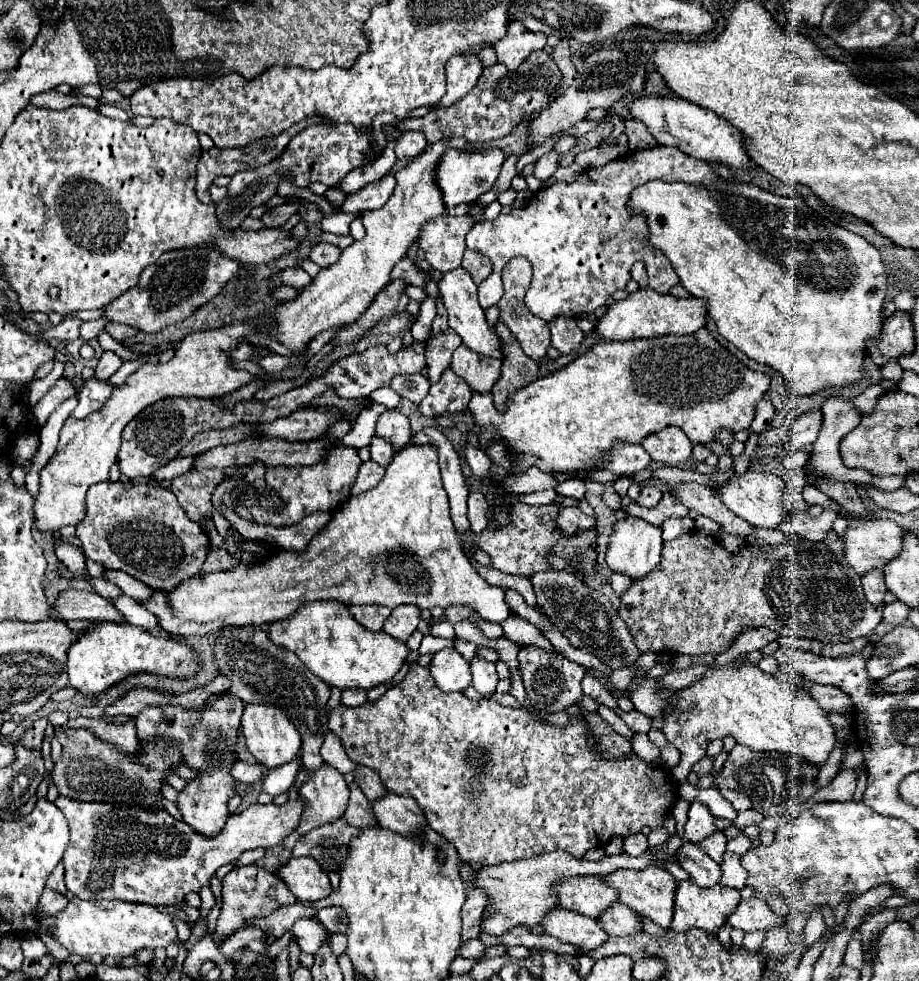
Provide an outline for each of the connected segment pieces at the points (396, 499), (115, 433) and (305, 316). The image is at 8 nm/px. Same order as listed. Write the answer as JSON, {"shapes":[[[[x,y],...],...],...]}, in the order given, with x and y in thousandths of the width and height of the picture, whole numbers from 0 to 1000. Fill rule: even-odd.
{"shapes":[[[[446,453],[442,455],[440,459],[431,461],[427,471],[422,473],[420,477],[420,483],[418,487],[411,491],[409,497],[396,502],[394,506],[385,506],[381,508],[359,530],[359,534],[355,538],[350,538],[342,548],[339,552],[335,555],[333,563],[313,563],[313,561],[303,561],[300,565],[292,567],[287,573],[281,573],[281,575],[274,575],[274,577],[257,577],[255,581],[248,581],[248,583],[229,583],[229,585],[213,585],[209,587],[207,591],[200,591],[196,593],[187,603],[181,603],[181,601],[170,601],[161,612],[150,612],[161,624],[165,624],[170,630],[172,630],[172,638],[187,646],[187,648],[207,648],[207,646],[229,646],[229,644],[235,644],[244,638],[285,638],[285,636],[292,636],[292,634],[300,634],[300,632],[309,632],[313,630],[316,626],[320,626],[324,622],[326,616],[331,614],[339,614],[339,612],[370,612],[374,616],[413,616],[413,618],[420,618],[420,620],[431,620],[431,618],[437,618],[437,616],[450,616],[455,620],[472,620],[472,618],[479,618],[479,620],[490,620],[490,618],[509,618],[514,620],[524,632],[529,634],[538,634],[538,636],[546,636],[553,628],[559,628],[559,624],[555,622],[555,618],[551,616],[548,612],[548,601],[542,599],[542,597],[533,597],[527,589],[522,589],[522,585],[514,579],[514,575],[509,573],[505,561],[501,559],[501,548],[498,548],[498,542],[490,530],[490,516],[487,516],[487,506],[481,497],[481,489],[479,489],[479,477],[477,477],[477,463],[474,463],[474,457],[472,455],[457,455],[457,453]]],[[[283,322],[283,334],[276,330],[255,328],[239,336],[224,336],[205,340],[194,349],[192,361],[181,371],[155,371],[144,379],[137,389],[122,398],[118,410],[107,418],[94,424],[91,428],[72,428],[65,440],[65,451],[61,463],[44,479],[44,502],[37,512],[39,534],[46,542],[63,540],[72,534],[87,534],[94,528],[94,502],[100,493],[115,491],[120,475],[126,471],[126,461],[131,459],[131,442],[135,434],[152,422],[159,414],[176,406],[192,404],[213,404],[213,406],[237,406],[259,398],[270,391],[276,383],[268,377],[255,377],[248,373],[248,359],[259,353],[261,343],[268,343],[279,336],[289,336],[294,324]]],[[[481,141],[466,147],[464,153],[453,159],[453,163],[433,173],[429,177],[431,192],[422,206],[413,214],[394,218],[398,241],[381,249],[366,269],[350,273],[342,287],[329,296],[324,306],[309,308],[300,316],[300,332],[294,336],[300,347],[320,359],[326,359],[344,340],[361,332],[383,330],[398,318],[411,296],[418,294],[418,290],[424,285],[424,277],[431,267],[442,261],[448,245],[453,243],[453,236],[457,236],[457,228],[470,220],[479,220],[485,214],[481,196],[474,192],[474,169],[487,151],[487,143],[490,141]]]]}

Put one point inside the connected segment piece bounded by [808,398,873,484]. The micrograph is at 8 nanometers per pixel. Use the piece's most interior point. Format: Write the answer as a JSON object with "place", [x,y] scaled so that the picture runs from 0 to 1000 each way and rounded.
{"place":[914,425]}

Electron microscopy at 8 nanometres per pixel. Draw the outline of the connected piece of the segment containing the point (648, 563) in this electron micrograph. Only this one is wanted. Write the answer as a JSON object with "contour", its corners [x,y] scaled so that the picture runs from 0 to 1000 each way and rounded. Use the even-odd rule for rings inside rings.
{"contour":[[[679,528],[672,530],[668,536],[668,544],[664,546],[664,557],[659,563],[659,575],[666,583],[683,587],[688,593],[701,589],[718,575],[718,561],[720,561],[720,546],[718,538],[696,530],[696,528]]]}

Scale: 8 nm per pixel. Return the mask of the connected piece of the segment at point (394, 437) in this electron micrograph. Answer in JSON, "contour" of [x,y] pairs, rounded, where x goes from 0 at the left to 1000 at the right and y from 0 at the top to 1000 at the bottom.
{"contour":[[[420,418],[411,426],[409,444],[416,444],[435,459],[446,451],[446,428],[435,418]]]}

